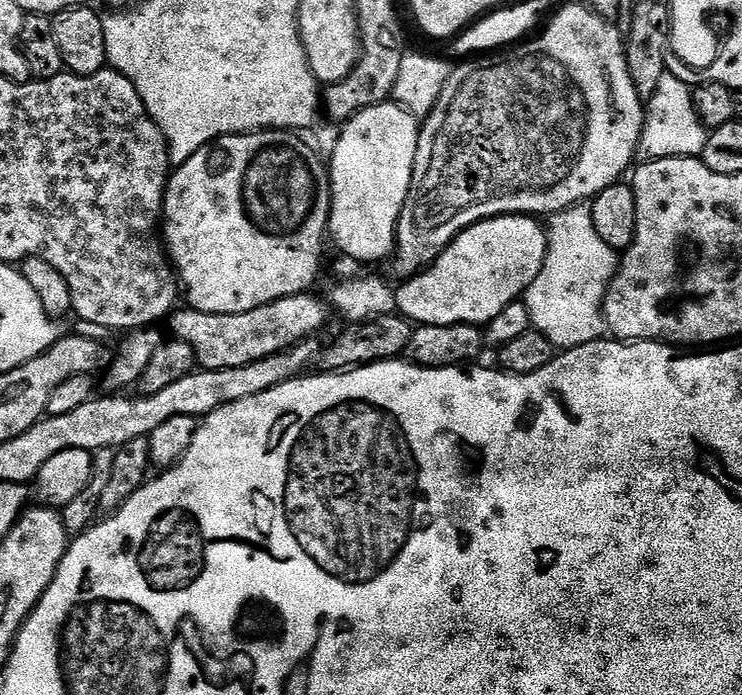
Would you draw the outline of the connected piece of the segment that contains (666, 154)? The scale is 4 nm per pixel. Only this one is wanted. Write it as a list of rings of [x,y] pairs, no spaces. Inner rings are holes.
[[[665,74],[659,79],[654,94],[646,102],[644,125],[638,147],[639,155],[644,160],[661,160],[675,156],[699,157],[708,134],[709,129],[704,127],[694,110],[692,88],[687,79],[676,74]]]

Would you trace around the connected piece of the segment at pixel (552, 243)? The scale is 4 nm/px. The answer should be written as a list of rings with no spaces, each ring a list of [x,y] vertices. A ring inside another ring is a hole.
[[[588,202],[572,204],[555,213],[547,221],[546,231],[548,253],[544,255],[544,265],[522,297],[532,319],[532,328],[543,334],[556,350],[577,348],[601,339],[606,332],[604,296],[608,293],[608,287],[612,285],[613,278],[616,277],[618,253],[610,246],[606,246],[606,242],[600,237],[598,230],[594,230],[592,206]]]

